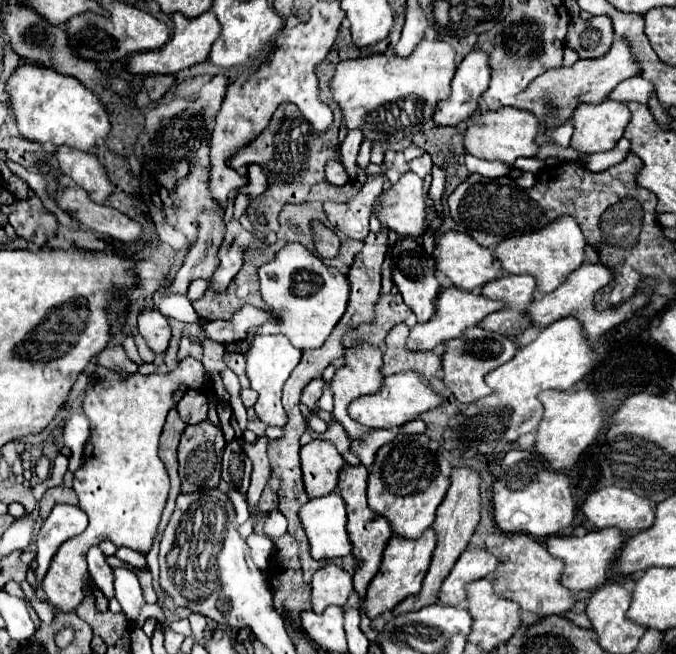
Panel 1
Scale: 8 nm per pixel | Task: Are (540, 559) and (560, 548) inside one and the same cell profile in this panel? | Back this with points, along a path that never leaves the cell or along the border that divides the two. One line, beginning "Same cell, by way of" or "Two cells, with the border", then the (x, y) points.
Two cells, with the border (542, 542), (555, 558), (562, 560), (561, 584), (575, 595)

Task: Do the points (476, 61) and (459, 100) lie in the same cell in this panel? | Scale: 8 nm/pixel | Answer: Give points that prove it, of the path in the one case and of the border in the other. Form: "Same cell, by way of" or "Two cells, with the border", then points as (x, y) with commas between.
Same cell, by way of (457, 86)

